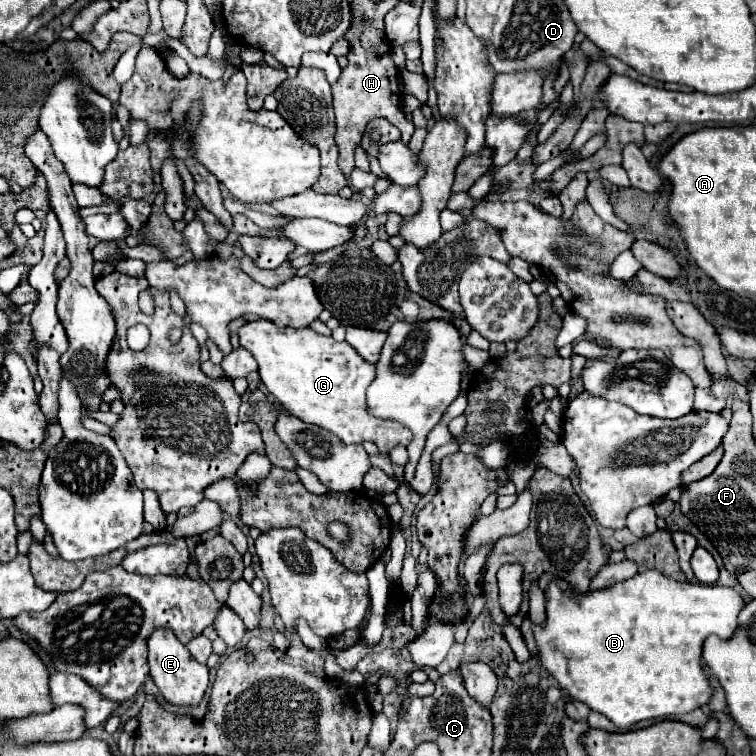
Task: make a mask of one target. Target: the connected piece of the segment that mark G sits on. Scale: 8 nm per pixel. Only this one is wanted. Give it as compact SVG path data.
M262 318L244 324L238 334L240 344L256 358L266 390L300 420L326 428L346 444L370 440L382 456L390 456L394 446L410 444L412 432L406 426L368 414L366 388L376 378L376 366L366 362L348 342L336 342L310 328L282 328Z

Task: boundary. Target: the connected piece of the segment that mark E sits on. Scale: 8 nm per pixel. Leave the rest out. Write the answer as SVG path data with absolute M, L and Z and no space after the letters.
M156 628L148 638L148 664L150 676L160 688L162 696L176 706L198 704L208 688L208 666L200 664L192 658L188 648L176 638L176 634L168 628Z

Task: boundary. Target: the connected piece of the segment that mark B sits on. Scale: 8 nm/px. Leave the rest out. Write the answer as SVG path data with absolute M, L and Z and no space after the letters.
M642 572L602 592L574 596L560 592L552 582L546 594L546 624L534 624L540 664L558 680L560 688L574 700L604 714L616 728L628 728L640 720L688 714L712 698L710 676L702 670L702 644L710 634L732 638L738 628L738 612L746 606L742 596L726 586L676 582L662 572Z

